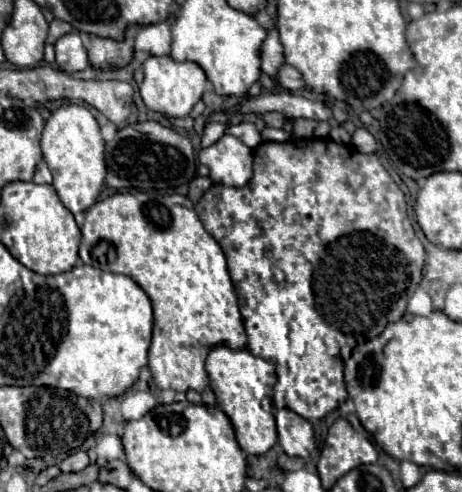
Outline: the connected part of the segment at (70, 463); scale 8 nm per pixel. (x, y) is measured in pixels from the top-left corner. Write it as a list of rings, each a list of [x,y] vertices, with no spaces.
[[[76,451],[74,455],[66,457],[66,459],[60,463],[60,469],[62,469],[64,473],[70,473],[70,471],[82,471],[86,465],[88,465],[88,453],[86,453],[86,451]]]

